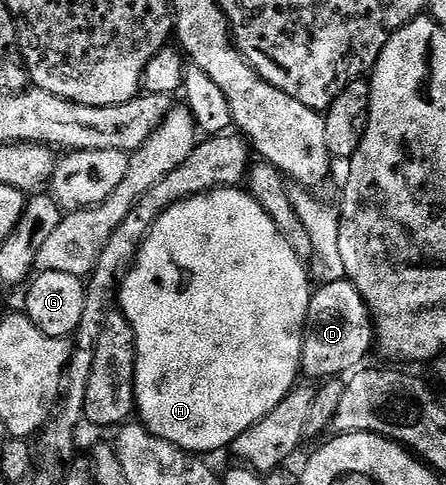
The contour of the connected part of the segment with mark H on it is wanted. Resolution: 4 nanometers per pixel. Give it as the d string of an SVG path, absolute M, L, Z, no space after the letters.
M221 188L208 190L193 198L174 203L156 223L149 228L136 253L136 259L129 265L118 287L118 310L130 320L130 328L134 328L136 337L136 409L139 421L154 436L187 450L189 454L208 456L211 450L231 447L232 441L250 424L262 420L266 412L278 408L284 397L297 385L301 373L300 357L302 356L302 340L304 339L304 321L310 308L310 300L314 286L310 281L310 270L305 259L298 257L294 248L286 244L282 232L266 216L262 204L254 200L244 188Z

